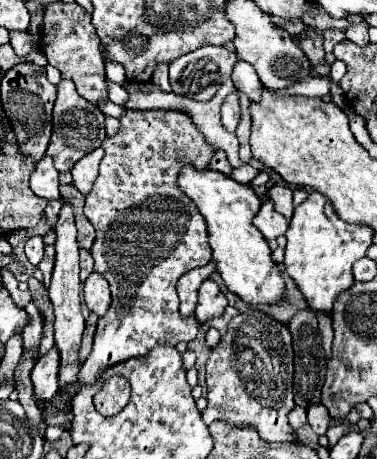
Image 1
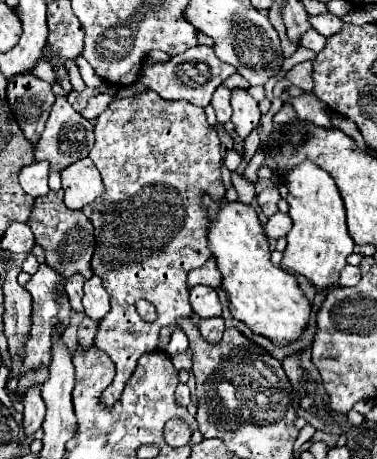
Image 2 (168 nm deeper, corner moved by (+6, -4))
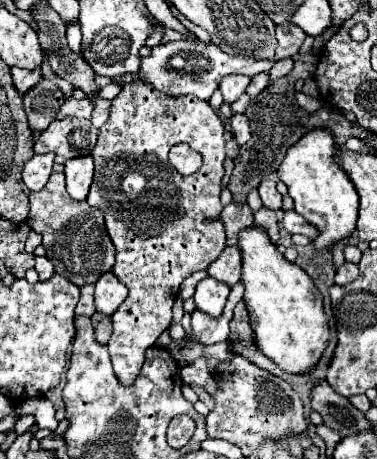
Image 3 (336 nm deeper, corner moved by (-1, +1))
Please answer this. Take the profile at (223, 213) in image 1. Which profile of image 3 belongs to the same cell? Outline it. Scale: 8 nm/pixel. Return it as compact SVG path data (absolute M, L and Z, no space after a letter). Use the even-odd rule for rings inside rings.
M244 229L238 245L242 249L242 283L246 287L244 303L250 313L258 349L282 371L308 375L330 343L328 319L324 315L320 291L296 263L282 257L264 229Z

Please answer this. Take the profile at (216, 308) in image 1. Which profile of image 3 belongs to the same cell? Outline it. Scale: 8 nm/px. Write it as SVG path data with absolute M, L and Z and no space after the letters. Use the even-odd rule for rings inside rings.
M206 277L198 283L196 293L194 293L196 309L210 315L210 317L220 317L220 313L226 305L228 293L230 293L230 287L226 283L216 281L212 277Z

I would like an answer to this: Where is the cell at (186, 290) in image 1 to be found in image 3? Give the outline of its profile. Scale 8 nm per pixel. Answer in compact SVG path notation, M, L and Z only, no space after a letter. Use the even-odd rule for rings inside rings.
M232 245L226 247L220 257L208 267L208 275L228 283L228 285L236 285L240 281L240 269L242 269L242 255L240 255L240 247Z

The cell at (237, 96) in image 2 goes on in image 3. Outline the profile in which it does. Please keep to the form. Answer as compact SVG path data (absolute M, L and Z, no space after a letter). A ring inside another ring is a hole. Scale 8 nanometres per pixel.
M242 113L240 115L234 115L230 119L230 127L232 127L234 141L238 143L238 147L242 147L248 141L248 137L250 137L250 125L248 125L246 115L242 115Z

